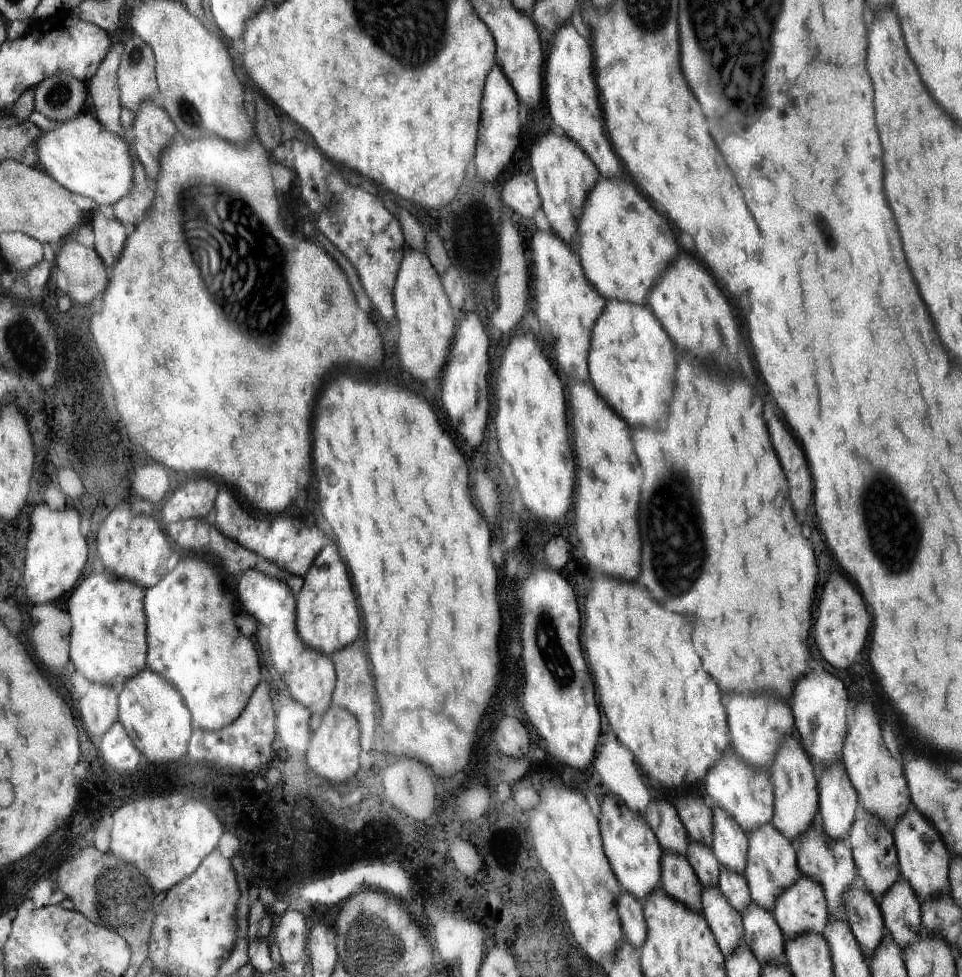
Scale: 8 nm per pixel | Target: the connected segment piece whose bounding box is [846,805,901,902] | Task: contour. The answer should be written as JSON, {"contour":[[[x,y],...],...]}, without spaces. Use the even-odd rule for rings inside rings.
{"contour":[[[859,805],[855,812],[855,819],[846,840],[857,868],[859,882],[878,902],[885,892],[901,876],[899,871],[899,858],[895,849],[892,830],[882,824],[881,820]]]}

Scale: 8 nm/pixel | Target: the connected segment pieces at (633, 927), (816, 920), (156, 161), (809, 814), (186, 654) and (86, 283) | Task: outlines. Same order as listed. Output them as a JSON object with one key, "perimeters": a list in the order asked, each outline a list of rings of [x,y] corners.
{"perimeters":[[[[622,889],[617,902],[617,911],[625,939],[639,951],[647,939],[647,924],[644,918],[642,902],[628,891]]],[[[800,872],[797,882],[778,896],[772,913],[786,941],[805,933],[822,935],[830,918],[822,887]]],[[[145,103],[136,113],[131,144],[150,180],[157,181],[162,150],[172,140],[177,128],[159,103]]],[[[798,736],[786,739],[776,755],[770,772],[773,784],[774,805],[771,822],[790,842],[795,843],[815,821],[819,814],[819,792],[817,768],[798,740]]],[[[186,554],[176,570],[166,574],[154,588],[150,588],[150,594],[146,594],[146,616],[150,616],[150,669],[166,676],[182,694],[191,714],[193,731],[220,731],[232,724],[242,714],[260,680],[254,644],[234,624],[236,592],[218,570],[222,568],[217,564],[210,566],[202,558]]],[[[74,238],[59,247],[53,264],[66,274],[67,294],[75,301],[90,302],[96,294],[104,294],[108,286],[106,264],[97,249],[84,247]]]]}

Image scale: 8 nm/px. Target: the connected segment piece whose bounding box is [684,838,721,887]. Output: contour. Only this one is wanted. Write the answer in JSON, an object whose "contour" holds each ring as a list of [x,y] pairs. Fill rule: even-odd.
{"contour":[[[689,838],[688,848],[684,856],[692,865],[699,881],[704,887],[714,887],[719,883],[721,864],[714,856],[713,850],[705,844]]]}

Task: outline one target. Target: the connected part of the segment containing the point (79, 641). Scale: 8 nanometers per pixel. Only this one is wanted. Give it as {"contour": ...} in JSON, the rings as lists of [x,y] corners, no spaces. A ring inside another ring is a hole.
{"contour":[[[110,572],[90,574],[82,580],[82,588],[74,592],[68,600],[68,612],[72,620],[72,634],[70,634],[70,660],[78,672],[82,672],[88,680],[94,683],[112,687],[119,693],[125,684],[134,676],[144,671],[146,666],[146,616],[142,608],[144,588],[120,580]]]}

